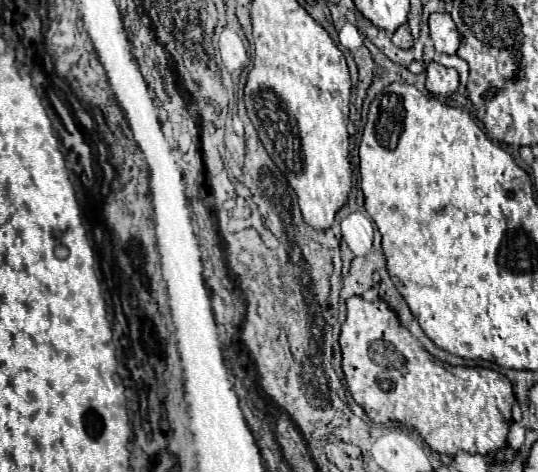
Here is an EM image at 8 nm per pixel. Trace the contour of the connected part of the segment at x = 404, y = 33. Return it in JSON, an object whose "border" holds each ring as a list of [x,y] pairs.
{"border":[[[403,24],[403,26],[393,34],[391,40],[393,40],[393,44],[399,46],[399,48],[411,48],[411,46],[415,44],[415,40],[413,40],[413,36],[411,36],[409,24]]]}

